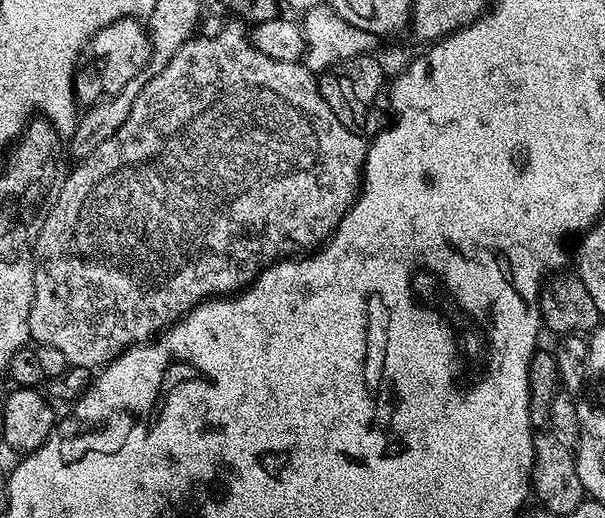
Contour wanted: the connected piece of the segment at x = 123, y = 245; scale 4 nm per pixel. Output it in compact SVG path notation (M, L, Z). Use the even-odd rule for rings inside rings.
M231 21L235 22L229 23L224 30L217 31L212 38L199 38L199 36L195 36L186 42L176 52L176 55L169 60L169 64L165 64L165 68L162 68L160 74L152 76L148 80L148 83L145 84L144 90L137 96L137 100L125 120L125 124L121 124L121 128L117 128L117 132L113 132L113 136L109 136L109 140L105 140L105 144L101 144L101 148L97 148L90 156L82 159L76 165L79 167L68 178L66 175L62 179L59 187L59 196L51 205L51 211L47 213L45 224L41 228L41 232L37 236L33 247L35 252L35 295L33 296L33 308L29 312L29 328L31 329L32 339L39 346L57 348L57 352L62 352L71 366L102 368L108 362L112 362L118 354L123 354L126 350L130 350L132 346L152 341L156 336L162 334L168 326L174 326L184 314L189 313L199 303L220 296L231 296L250 286L261 271L266 270L273 263L280 261L284 256L303 256L308 252L314 251L316 247L326 242L335 233L335 230L339 227L339 221L342 220L347 214L348 208L355 202L355 195L361 189L361 175L363 172L363 161L367 159L368 139L362 134L355 134L349 128L345 128L345 124L341 124L341 120L337 120L337 116L333 116L329 104L325 104L325 100L319 92L319 83L316 75L311 73L302 61L282 62L281 60L273 60L269 56L257 52L257 48L251 43L248 27L242 21Z

